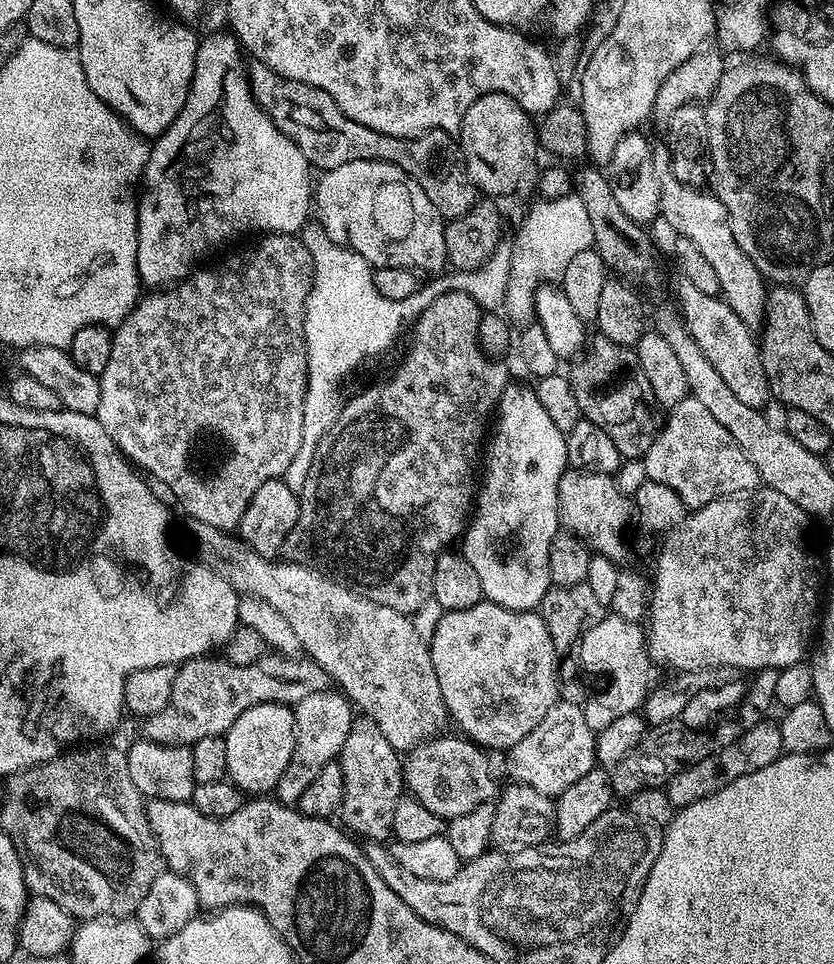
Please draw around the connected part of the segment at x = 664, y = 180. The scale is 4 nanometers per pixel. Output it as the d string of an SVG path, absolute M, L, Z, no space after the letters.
M657 143L652 149L652 157L654 170L658 174L662 220L677 232L675 234L677 237L694 242L694 246L698 246L698 254L702 254L702 258L706 258L706 262L714 266L722 299L748 328L759 329L768 311L770 288L758 266L754 266L754 262L750 262L750 258L742 254L738 242L734 242L734 230L730 230L730 218L726 214L726 206L722 206L718 197L709 191L691 188L678 182L678 178L674 178L667 143Z

